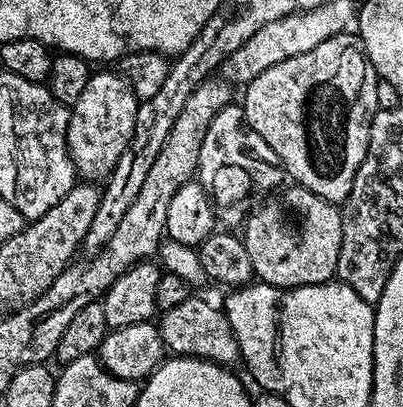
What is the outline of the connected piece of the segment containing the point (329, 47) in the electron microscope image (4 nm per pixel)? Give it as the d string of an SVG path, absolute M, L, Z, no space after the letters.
M349 31L330 37L302 55L295 55L269 67L245 86L246 98L240 101L246 114L246 124L274 149L277 164L288 174L291 182L320 195L320 199L345 202L352 191L356 171L364 163L370 142L370 124L380 108L378 102L380 78L366 57L357 32Z

